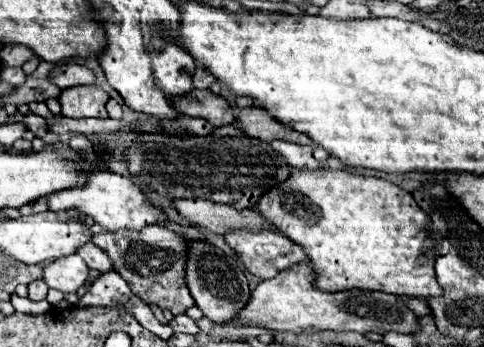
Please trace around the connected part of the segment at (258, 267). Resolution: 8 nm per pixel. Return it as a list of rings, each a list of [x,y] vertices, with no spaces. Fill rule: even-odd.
[[[231,230],[229,234],[225,234],[225,242],[237,252],[237,256],[243,260],[245,268],[263,278],[263,280],[271,280],[275,278],[279,272],[289,270],[295,264],[301,262],[309,262],[309,256],[305,254],[305,250],[301,246],[297,246],[293,240],[289,240],[283,234],[275,234],[275,232],[247,232],[247,230]]]

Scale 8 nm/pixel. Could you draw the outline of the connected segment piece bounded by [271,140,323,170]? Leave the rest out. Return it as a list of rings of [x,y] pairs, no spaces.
[[[273,140],[271,146],[283,154],[283,158],[287,160],[289,166],[293,168],[299,168],[299,170],[315,170],[315,168],[321,168],[323,164],[317,162],[311,154],[311,146],[299,146],[299,144],[293,144],[293,142],[285,142],[285,140]]]

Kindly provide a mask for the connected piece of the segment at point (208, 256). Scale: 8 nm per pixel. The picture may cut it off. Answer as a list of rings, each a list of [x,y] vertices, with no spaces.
[[[189,242],[185,278],[195,304],[215,324],[231,324],[239,316],[241,308],[245,308],[251,296],[243,264],[237,258],[227,262],[227,258],[209,242]]]

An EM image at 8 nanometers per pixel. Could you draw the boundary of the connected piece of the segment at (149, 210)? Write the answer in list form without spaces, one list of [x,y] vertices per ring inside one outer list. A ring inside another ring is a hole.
[[[89,172],[87,174],[87,184],[81,188],[71,188],[65,192],[53,192],[49,198],[49,210],[79,210],[85,216],[91,216],[97,224],[101,224],[105,230],[141,230],[149,224],[157,222],[167,222],[169,218],[165,212],[155,206],[141,190],[139,184],[133,182],[133,178],[119,176],[115,172]]]

